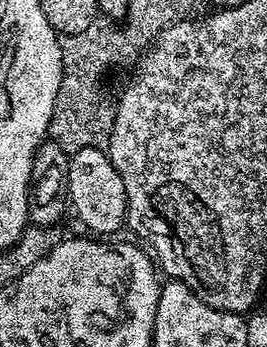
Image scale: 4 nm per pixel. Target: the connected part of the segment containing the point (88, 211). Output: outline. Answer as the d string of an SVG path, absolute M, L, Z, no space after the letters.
M80 148L72 152L68 156L65 180L70 208L89 230L95 232L92 234L107 237L124 226L127 214L125 185L104 150Z

